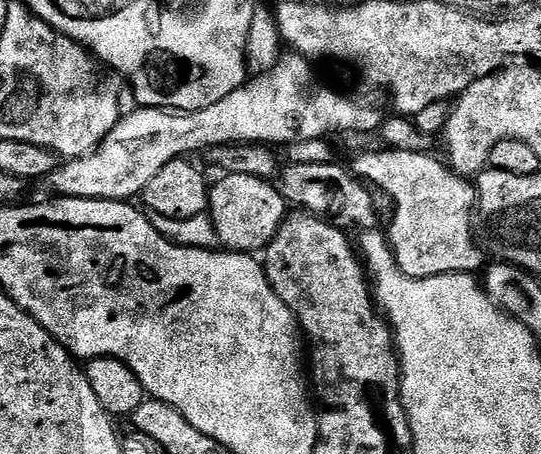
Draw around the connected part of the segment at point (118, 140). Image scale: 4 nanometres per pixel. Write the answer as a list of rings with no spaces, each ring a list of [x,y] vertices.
[[[283,52],[266,72],[244,81],[243,85],[229,92],[225,100],[217,100],[217,104],[209,104],[209,108],[186,112],[158,106],[135,108],[132,114],[124,113],[120,117],[118,124],[90,154],[83,154],[80,158],[72,158],[56,165],[55,170],[42,179],[41,186],[48,190],[48,195],[61,198],[96,198],[106,202],[126,202],[138,199],[145,184],[149,184],[149,180],[153,180],[153,176],[157,176],[157,172],[165,168],[165,164],[184,156],[195,156],[191,154],[198,150],[207,152],[216,146],[232,144],[262,144],[272,148],[286,148],[293,142],[327,138],[338,130],[378,131],[383,125],[384,111],[362,106],[327,86],[319,86],[315,90],[315,70],[311,66],[314,65],[302,54]]]

